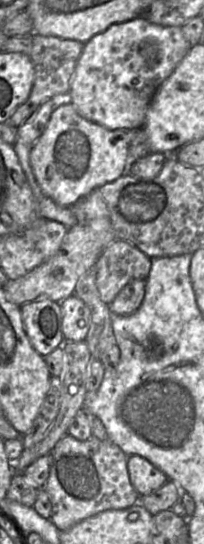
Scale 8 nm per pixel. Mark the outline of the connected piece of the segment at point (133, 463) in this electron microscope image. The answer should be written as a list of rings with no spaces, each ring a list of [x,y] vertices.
[[[139,455],[128,457],[127,468],[130,482],[139,496],[151,494],[169,480],[163,471]]]

